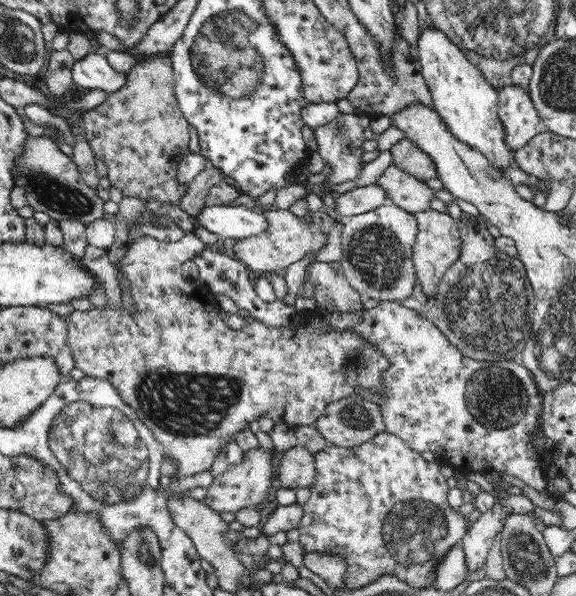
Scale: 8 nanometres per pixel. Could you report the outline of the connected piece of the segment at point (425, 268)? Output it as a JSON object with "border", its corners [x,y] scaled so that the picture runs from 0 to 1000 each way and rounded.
{"border":[[[753,351],[720,359],[726,386],[719,409],[717,440],[724,458],[724,475],[733,480],[740,502],[760,497],[760,480],[769,473],[778,450],[795,440],[800,426],[800,391],[797,372],[778,359],[767,359]]]}

